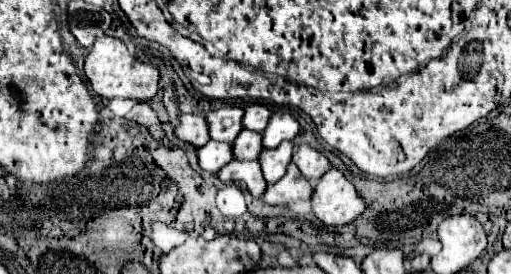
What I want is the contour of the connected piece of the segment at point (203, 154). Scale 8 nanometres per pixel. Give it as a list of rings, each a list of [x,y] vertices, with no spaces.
[[[210,140],[206,146],[198,148],[196,156],[198,156],[200,168],[210,172],[210,174],[216,174],[224,164],[232,162],[232,158],[234,158],[230,144],[214,142],[214,140]]]

